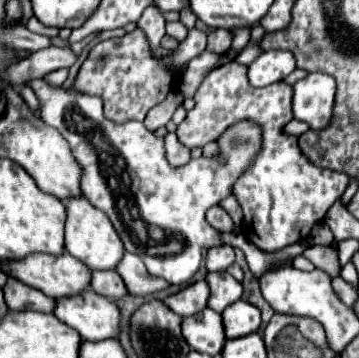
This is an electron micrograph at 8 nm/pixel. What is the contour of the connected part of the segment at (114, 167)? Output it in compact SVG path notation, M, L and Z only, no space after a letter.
M30 81L28 83L34 93L38 95L42 103L40 119L58 129L60 135L70 143L74 157L80 161L84 175L82 175L82 193L84 197L100 211L108 215L112 225L116 227L120 239L124 241L126 251L138 255L146 269L154 277L162 277L174 285L188 283L202 265L204 251L212 247L222 247L222 233L208 225L206 211L212 205L218 205L222 199L226 199L232 193L234 183L248 171L248 167L256 161L258 153L262 151L262 127L252 119L242 119L236 125L228 127L218 139L218 153L214 157L200 157L190 159L182 167L172 167L166 159L166 147L164 137L154 135L144 127L144 123L130 121L122 125L114 125L112 121L106 121L102 115L102 99L74 93L72 89L60 89L52 87L46 81Z

